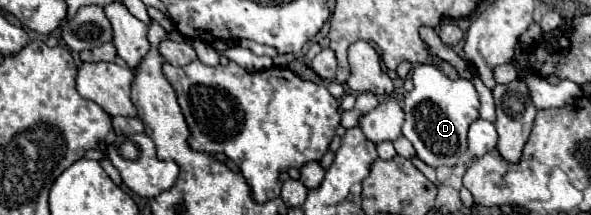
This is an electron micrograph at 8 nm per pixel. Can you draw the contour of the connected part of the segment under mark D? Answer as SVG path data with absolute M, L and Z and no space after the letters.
M416 64L412 70L414 90L404 96L404 112L406 122L402 126L402 136L406 136L424 164L432 168L440 166L456 166L458 160L466 154L468 142L468 126L478 120L478 94L470 80L466 78L448 78L440 68L432 64Z

